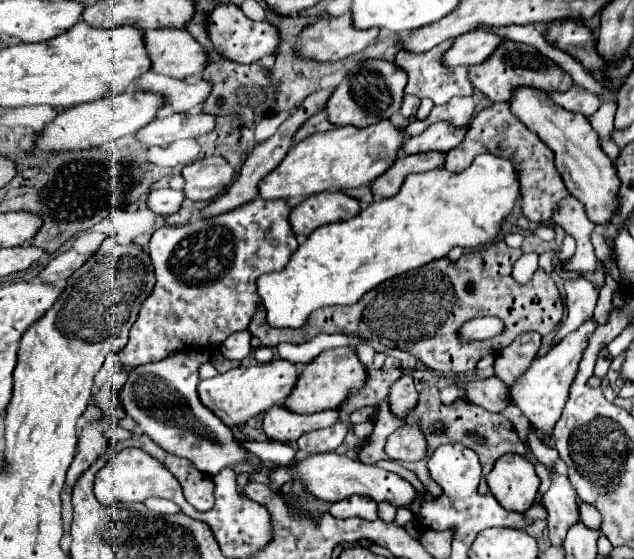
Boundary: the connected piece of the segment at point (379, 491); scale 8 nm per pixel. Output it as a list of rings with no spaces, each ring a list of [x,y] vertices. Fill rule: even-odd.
[[[316,453],[316,455],[310,455],[306,457],[304,461],[298,461],[288,467],[272,467],[268,477],[270,477],[270,483],[276,491],[280,491],[280,487],[284,483],[290,481],[290,473],[294,475],[294,479],[298,479],[302,483],[302,487],[312,493],[314,497],[322,499],[322,501],[328,501],[328,503],[334,503],[334,501],[340,501],[340,499],[346,499],[350,495],[364,495],[364,497],[370,497],[378,503],[382,501],[388,501],[392,503],[394,507],[410,507],[416,499],[416,489],[406,481],[402,479],[400,475],[396,473],[390,473],[382,467],[376,467],[376,465],[366,465],[358,459],[350,459],[342,453]]]

